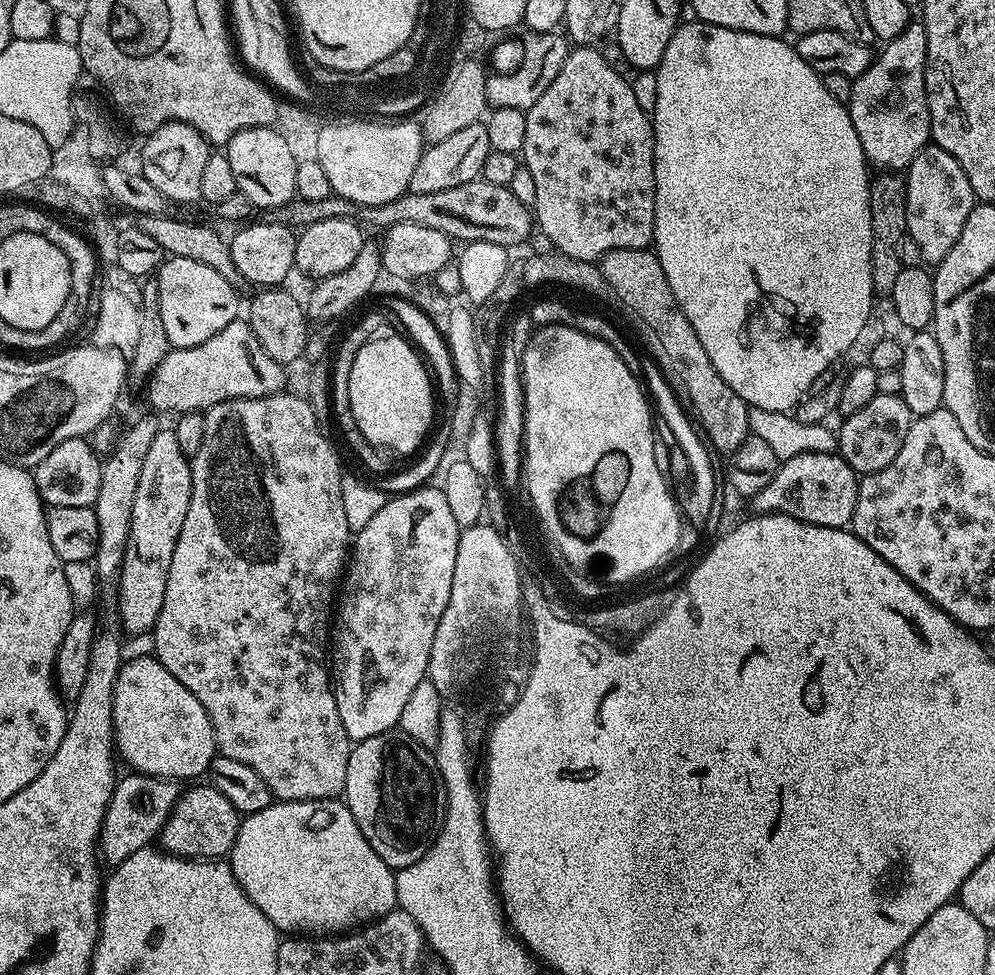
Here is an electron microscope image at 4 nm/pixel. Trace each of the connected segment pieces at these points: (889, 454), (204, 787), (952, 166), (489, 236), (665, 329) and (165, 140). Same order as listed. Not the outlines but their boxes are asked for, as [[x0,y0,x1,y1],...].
[[838,395,914,476],[159,783,241,860],[906,146,978,266],[259,178,534,248],[612,248,750,452],[139,120,210,205]]

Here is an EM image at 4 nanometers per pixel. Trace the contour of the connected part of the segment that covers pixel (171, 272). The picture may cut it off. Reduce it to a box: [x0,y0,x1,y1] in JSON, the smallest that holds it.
[154,256,242,349]

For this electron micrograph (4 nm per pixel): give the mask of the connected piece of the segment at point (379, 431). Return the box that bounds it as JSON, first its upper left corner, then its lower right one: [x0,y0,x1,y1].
[348,334,432,457]

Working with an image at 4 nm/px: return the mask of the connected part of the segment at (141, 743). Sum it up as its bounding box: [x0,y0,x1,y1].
[112,654,218,781]

